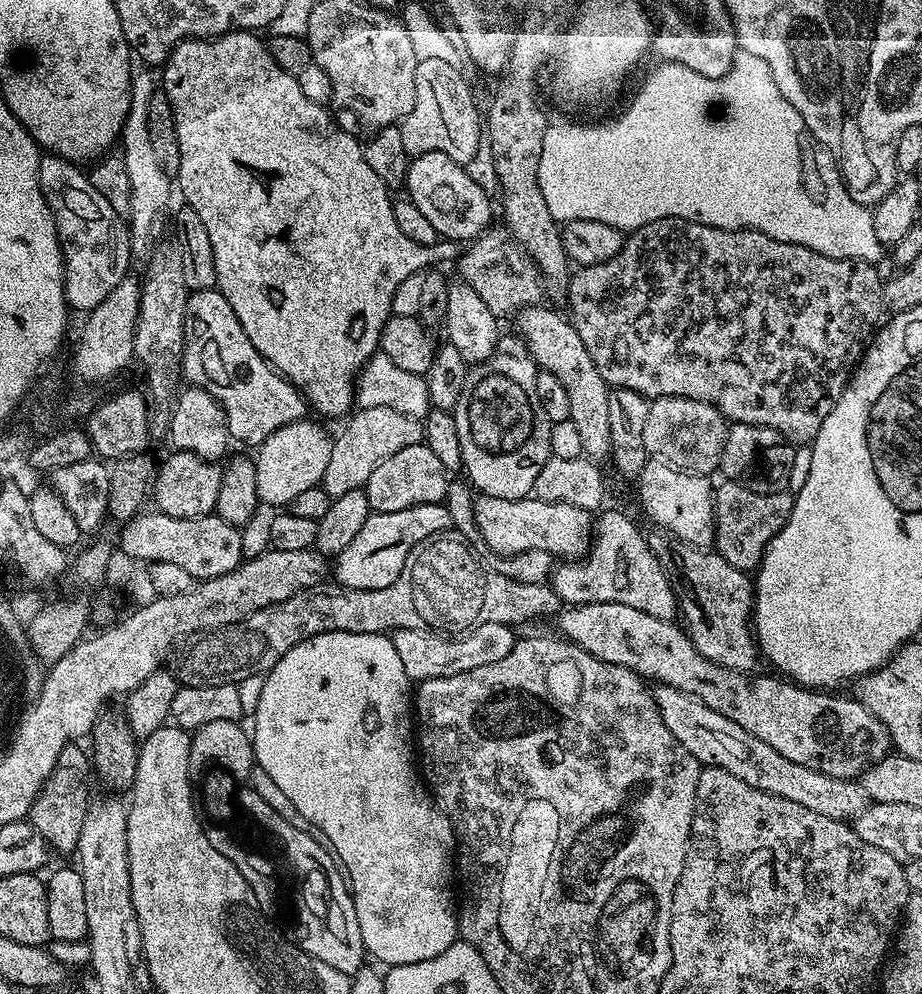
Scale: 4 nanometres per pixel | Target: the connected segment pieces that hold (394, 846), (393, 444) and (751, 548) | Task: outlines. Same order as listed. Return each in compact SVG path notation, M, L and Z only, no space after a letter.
M323 632L314 638L306 638L300 640L298 646L294 646L290 650L286 650L286 654L278 661L269 672L264 676L264 685L262 686L262 698L258 698L258 706L254 713L256 725L250 728L252 737L252 750L256 754L256 764L270 774L274 778L274 783L287 795L298 813L302 814L306 821L312 822L314 826L330 838L333 847L335 859L342 865L343 871L346 873L346 883L352 893L352 901L354 902L354 910L358 918L358 926L362 930L362 942L364 943L364 951L369 957L372 956L376 960L381 960L384 966L394 964L409 964L410 962L426 962L426 958L438 958L438 954L442 954L442 950L446 950L458 939L458 900L452 897L452 880L454 876L454 853L456 851L456 833L452 831L452 822L447 812L440 807L439 803L434 799L433 793L430 791L429 785L426 783L421 769L418 767L418 756L414 751L414 688L408 679L405 668L402 666L402 658L398 658L398 650L394 650L394 642L391 635L382 632L371 632L370 634L358 634L357 632Z
M360 408L348 422L340 433L335 433L330 462L326 462L322 487L329 498L350 494L350 490L355 488L363 488L368 475L383 460L390 458L390 454L398 454L398 450L406 450L406 446L414 446L424 439L423 423L417 417L407 416L398 410Z
M728 478L723 481L725 484L715 489L712 498L712 522L714 525L714 548L719 552L730 566L738 570L751 573L759 569L762 558L766 555L768 543L775 540L776 535L782 526L792 517L793 493L790 491L779 492L778 494L758 494L752 491L747 483L737 482L735 479Z

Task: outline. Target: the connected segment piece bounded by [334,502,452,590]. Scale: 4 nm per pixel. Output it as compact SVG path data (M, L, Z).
M447 503L419 504L397 512L372 512L362 530L334 560L334 580L343 588L382 590L402 574L402 566L418 542L444 534L452 528Z

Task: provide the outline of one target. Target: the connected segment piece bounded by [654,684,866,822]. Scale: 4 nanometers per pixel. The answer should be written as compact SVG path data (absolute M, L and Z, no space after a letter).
M656 684L654 695L662 722L666 722L666 730L670 730L670 734L674 734L674 738L678 738L678 742L682 742L682 746L686 746L701 765L726 770L754 786L754 790L762 790L778 798L790 798L790 802L798 802L798 806L806 806L806 810L814 810L814 814L826 814L826 818L848 822L866 807L864 789L855 779L834 778L830 774L810 770L810 766L790 762L790 758L766 746L762 738L754 738L754 734L742 730L738 722L722 718L718 710L710 710L710 706L682 690Z

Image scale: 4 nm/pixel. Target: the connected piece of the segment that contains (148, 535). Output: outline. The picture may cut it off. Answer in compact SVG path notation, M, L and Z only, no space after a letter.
M159 510L152 511L152 514L146 514L147 512L139 512L129 519L123 528L125 528L120 534L120 542L118 542L119 549L123 550L127 556L133 558L137 562L156 563L158 561L171 562L174 566L179 566L186 573L190 574L194 580L209 580L212 577L220 577L222 574L233 572L238 568L243 561L244 551L241 546L241 529L237 525L226 522L221 516L215 514L209 514L207 516L196 516L194 519L180 519L173 516L166 515Z

